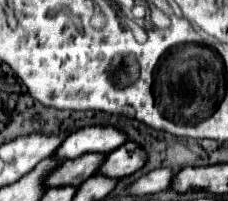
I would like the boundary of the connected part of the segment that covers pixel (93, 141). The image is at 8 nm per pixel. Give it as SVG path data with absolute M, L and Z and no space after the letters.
M90 126L90 128L82 128L82 130L76 130L70 136L66 136L66 140L58 146L54 156L60 162L64 162L64 160L80 158L88 152L110 154L114 148L122 146L124 142L126 142L126 136L112 126L106 126L106 128Z

